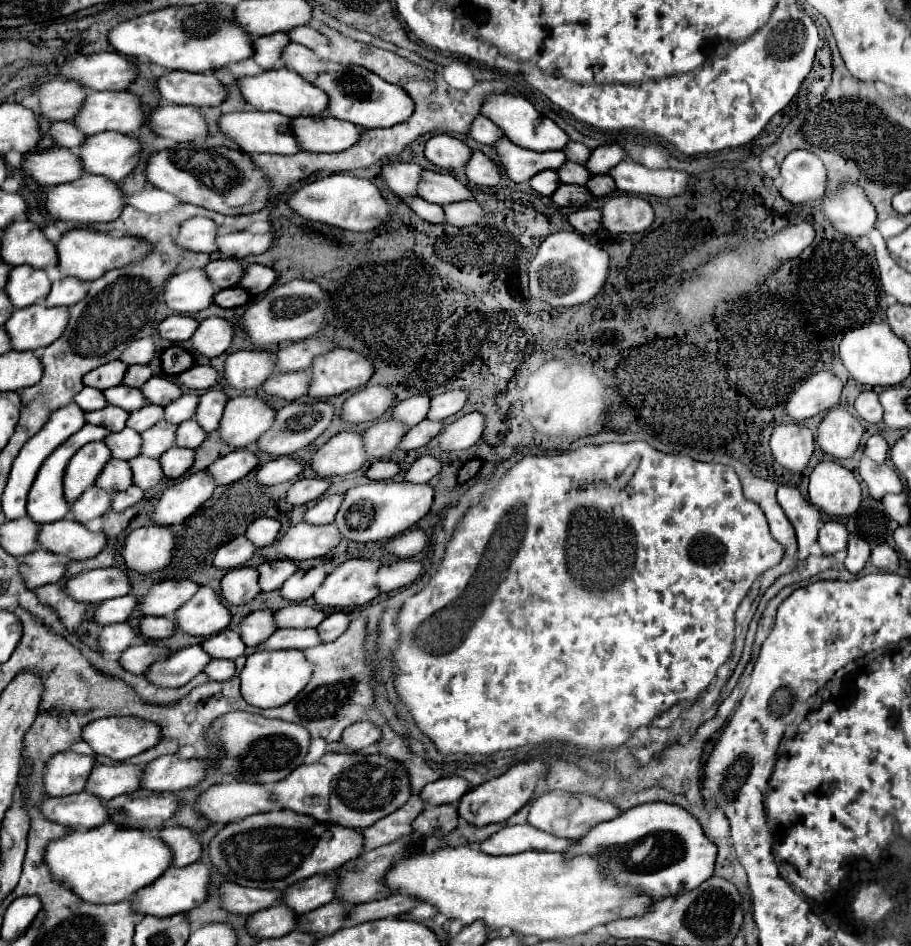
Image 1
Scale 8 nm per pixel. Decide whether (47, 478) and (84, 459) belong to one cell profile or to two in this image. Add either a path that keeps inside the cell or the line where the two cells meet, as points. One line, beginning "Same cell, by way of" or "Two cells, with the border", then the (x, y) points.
Two cells, with the border (70, 505), (63, 496), (63, 476), (69, 460), (85, 444), (103, 441)

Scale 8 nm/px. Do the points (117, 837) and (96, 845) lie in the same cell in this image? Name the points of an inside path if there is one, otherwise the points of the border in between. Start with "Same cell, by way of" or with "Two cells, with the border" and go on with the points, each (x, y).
Same cell, by way of (102, 853)

